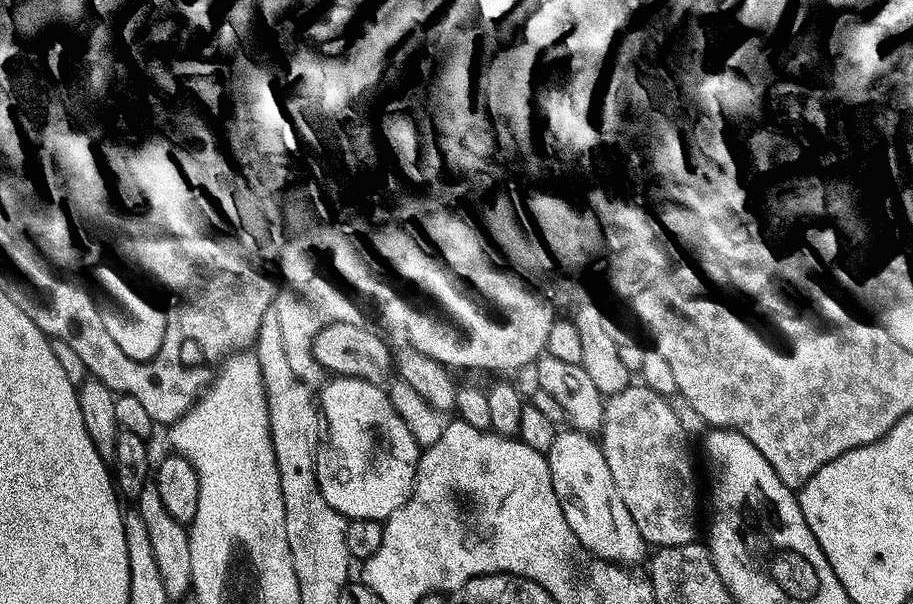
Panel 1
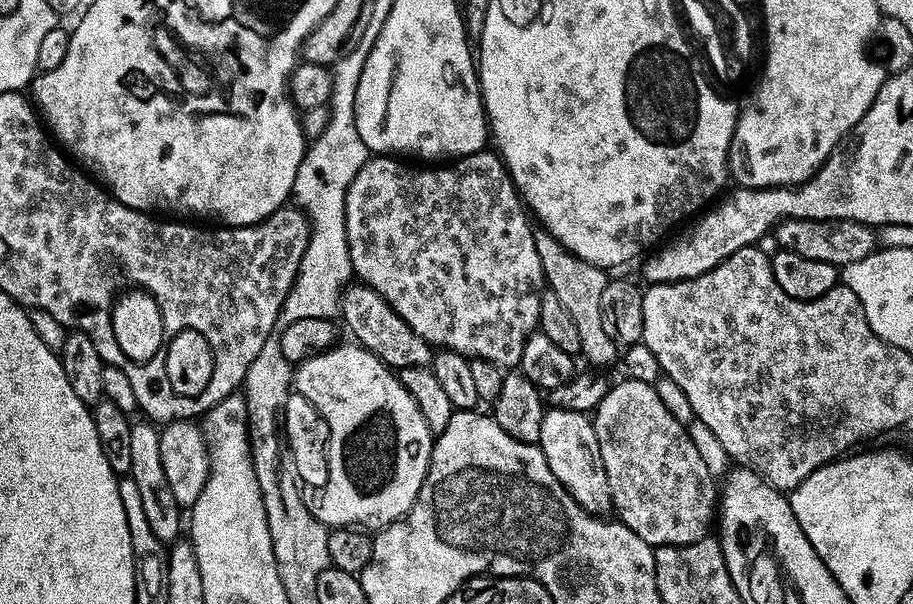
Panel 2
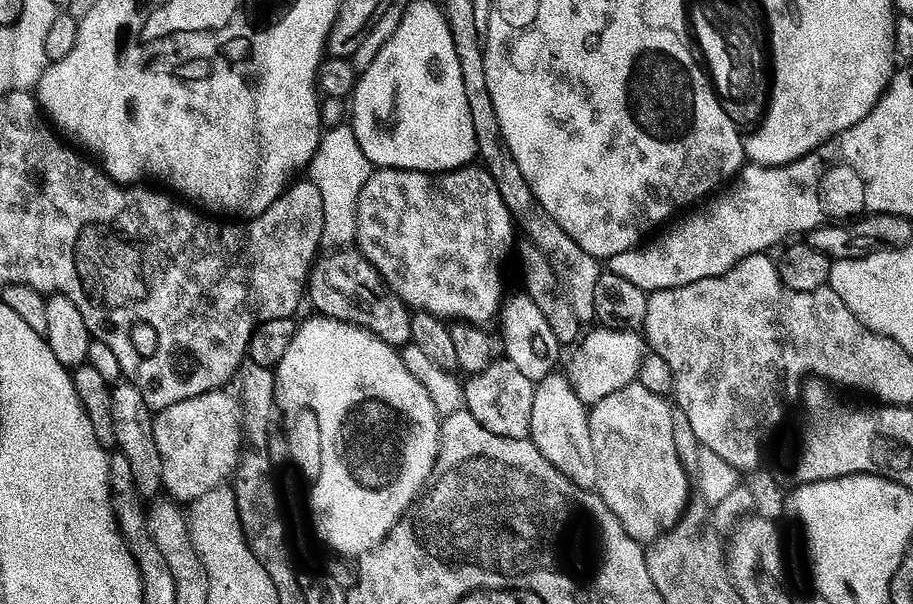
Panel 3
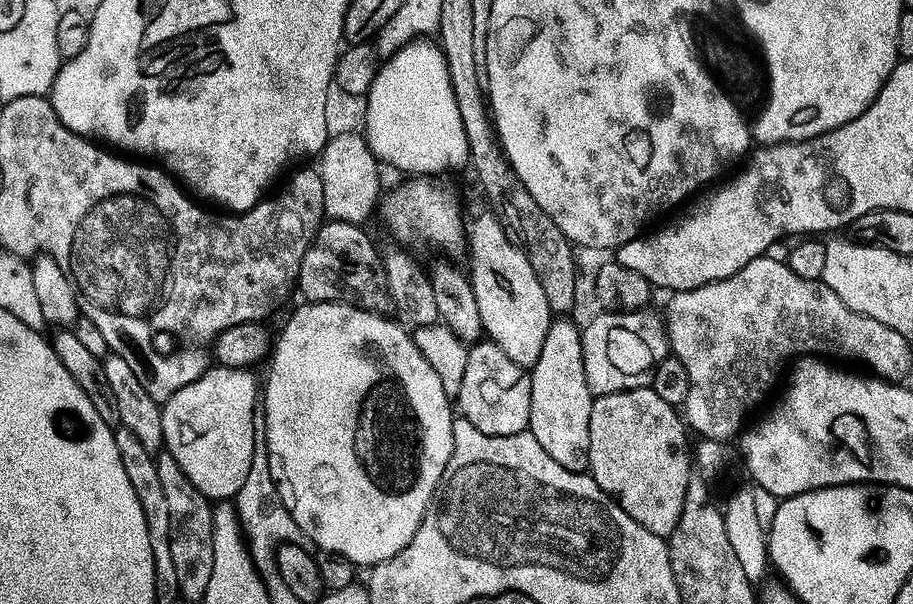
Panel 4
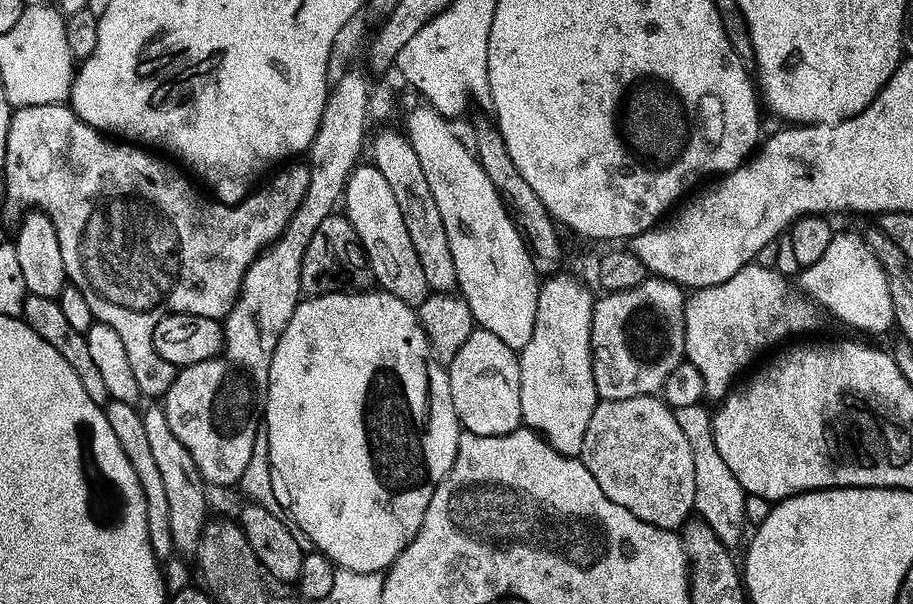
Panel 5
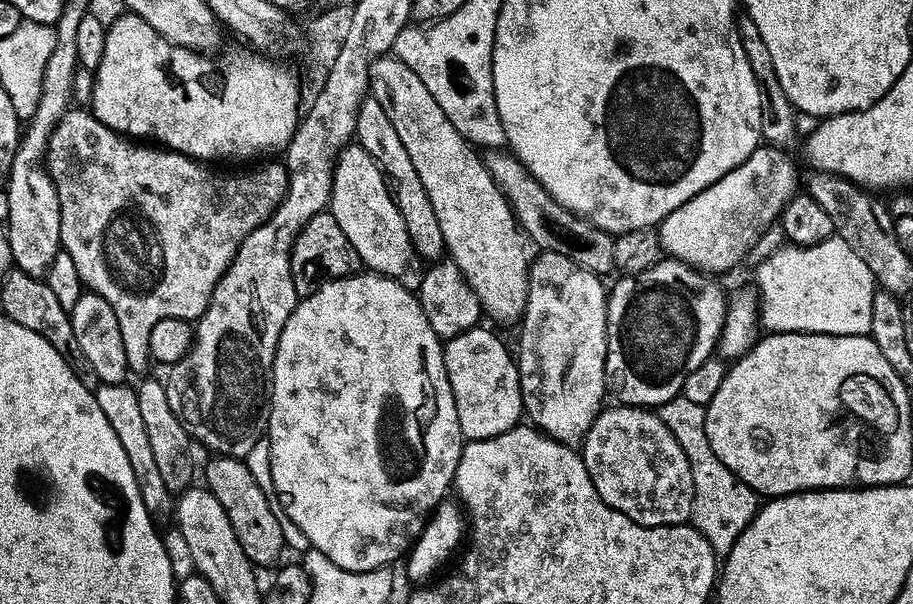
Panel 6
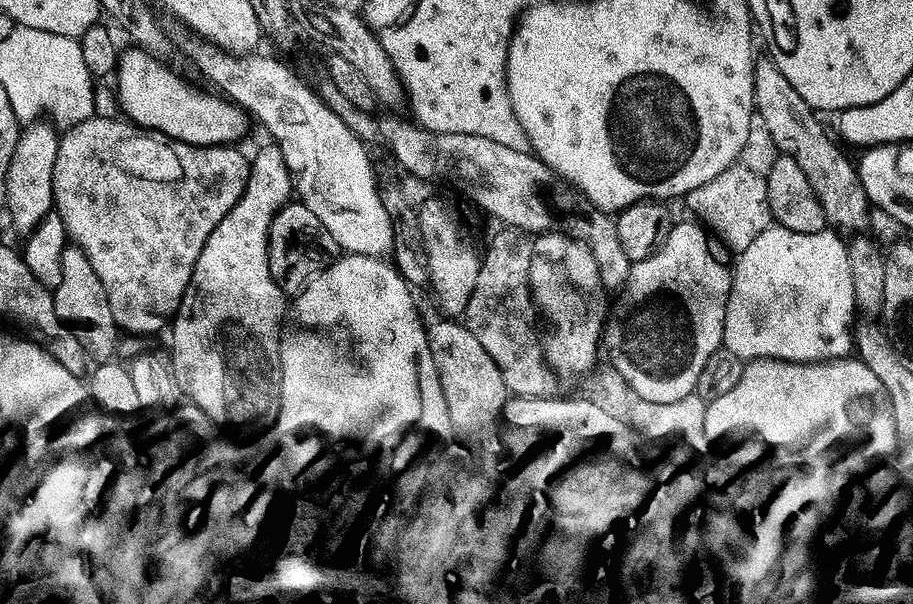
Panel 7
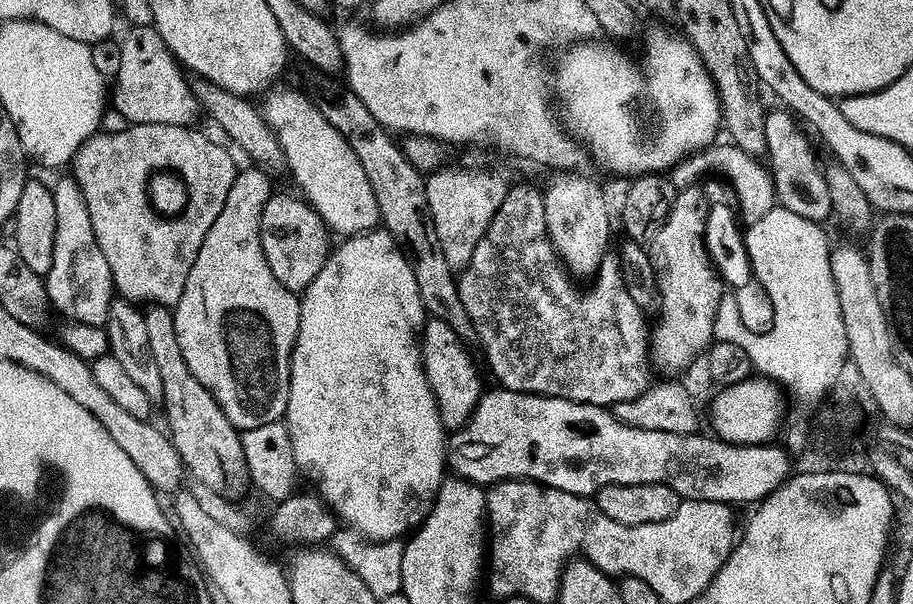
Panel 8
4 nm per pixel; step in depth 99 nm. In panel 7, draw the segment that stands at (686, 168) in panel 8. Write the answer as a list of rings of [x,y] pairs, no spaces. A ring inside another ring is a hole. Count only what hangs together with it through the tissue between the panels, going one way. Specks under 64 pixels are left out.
[[[744,162],[728,167],[717,178],[688,191],[682,198],[682,204],[706,223],[714,234],[716,232],[735,255],[744,253],[754,239],[774,222],[772,207],[769,205],[767,179],[744,165]]]

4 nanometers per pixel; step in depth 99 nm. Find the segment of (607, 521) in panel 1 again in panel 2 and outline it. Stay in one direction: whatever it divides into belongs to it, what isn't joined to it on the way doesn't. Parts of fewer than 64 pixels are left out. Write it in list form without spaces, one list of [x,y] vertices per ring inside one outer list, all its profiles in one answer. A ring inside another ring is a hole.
[[[549,407],[544,414],[538,446],[543,450],[550,470],[554,470],[554,478],[562,482],[572,500],[578,502],[584,512],[589,516],[603,517],[608,514],[604,512],[613,511],[606,466],[602,464],[602,454],[592,420],[585,413]]]

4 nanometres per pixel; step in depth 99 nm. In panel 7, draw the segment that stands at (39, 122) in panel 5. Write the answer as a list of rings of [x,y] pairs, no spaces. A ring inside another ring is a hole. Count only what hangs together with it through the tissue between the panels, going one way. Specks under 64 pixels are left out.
[[[94,114],[88,120],[73,124],[60,136],[58,154],[54,162],[54,190],[56,191],[54,208],[65,224],[65,230],[71,243],[75,247],[81,248],[86,254],[86,258],[90,258],[90,266],[94,266],[98,278],[104,283],[104,289],[110,302],[110,310],[116,319],[117,329],[124,331],[125,328],[128,332],[152,332],[155,328],[163,326],[164,319],[166,319],[166,324],[169,318],[175,317],[176,313],[180,311],[180,305],[184,303],[186,293],[193,283],[196,263],[210,238],[210,234],[214,234],[214,230],[226,218],[226,214],[230,214],[230,210],[244,197],[254,168],[253,165],[248,165],[248,160],[239,152],[239,147],[201,146],[187,144],[181,140],[169,140],[166,136],[150,134],[149,129],[141,128],[139,124],[133,124],[127,119],[115,120],[112,116],[100,115]]]

